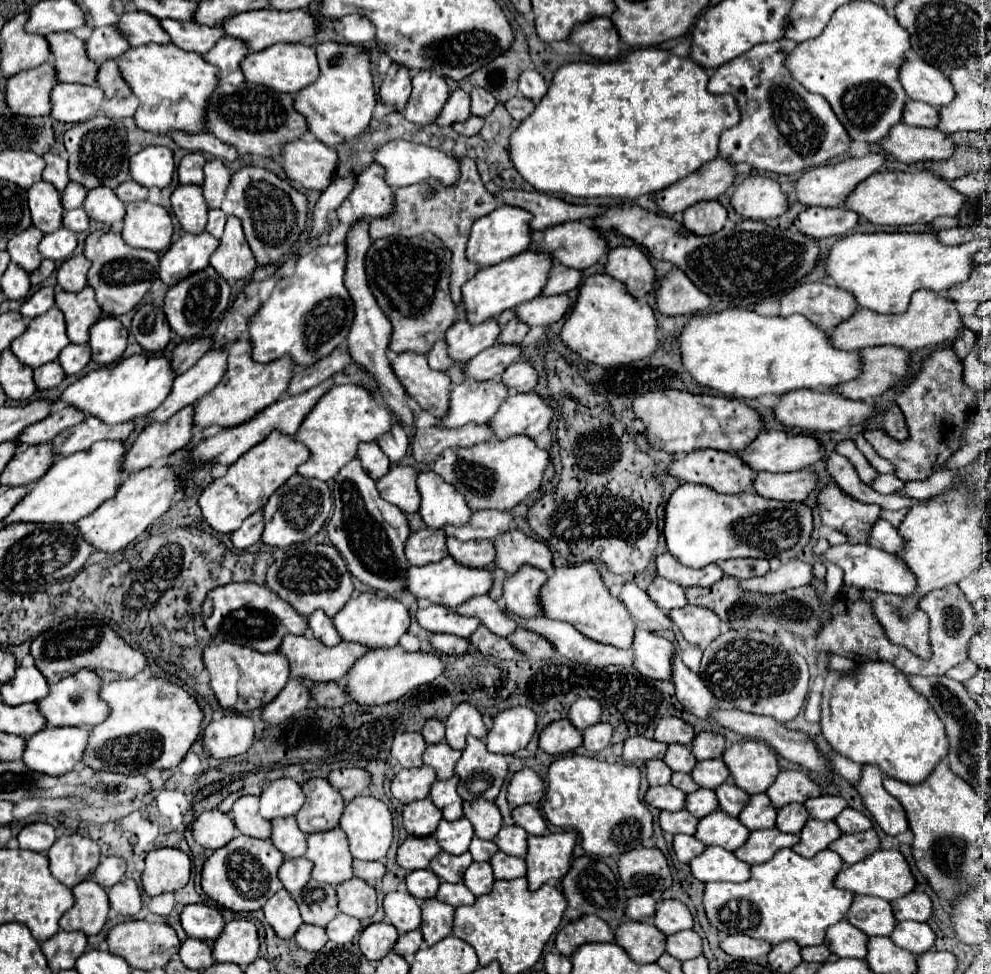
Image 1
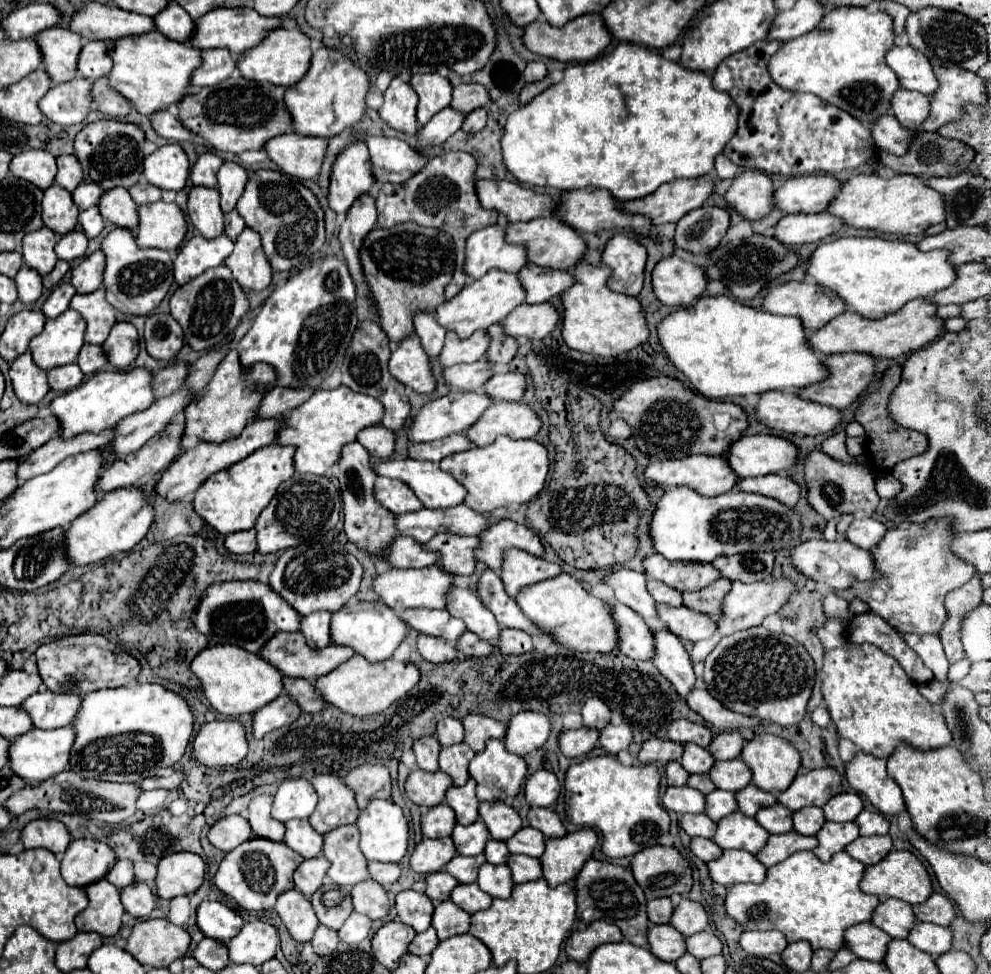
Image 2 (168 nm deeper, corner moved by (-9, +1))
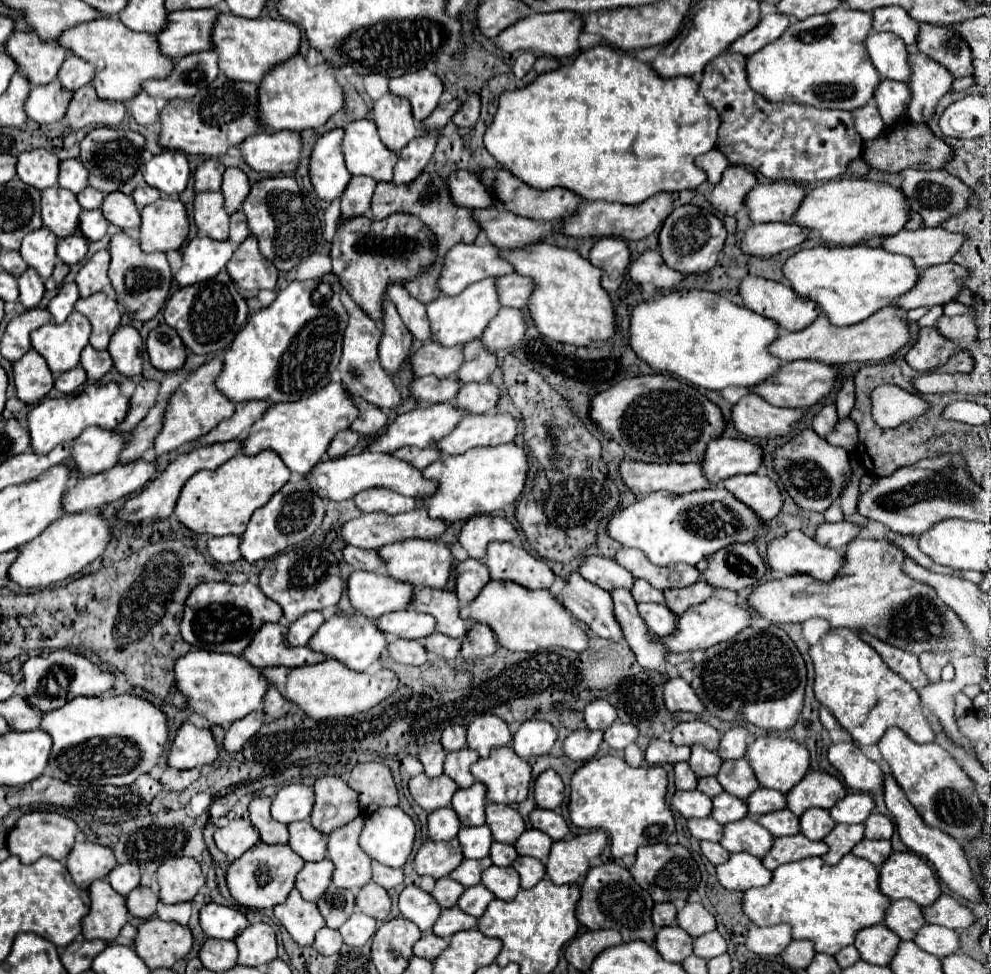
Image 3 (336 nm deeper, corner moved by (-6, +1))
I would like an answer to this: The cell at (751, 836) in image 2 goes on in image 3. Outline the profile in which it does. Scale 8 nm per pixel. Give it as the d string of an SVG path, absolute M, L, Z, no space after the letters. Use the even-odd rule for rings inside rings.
M745 817L741 821L733 821L725 825L725 833L721 839L721 845L729 851L729 853L751 853L755 857L763 857L767 855L767 851L773 847L775 837L761 827L757 821Z

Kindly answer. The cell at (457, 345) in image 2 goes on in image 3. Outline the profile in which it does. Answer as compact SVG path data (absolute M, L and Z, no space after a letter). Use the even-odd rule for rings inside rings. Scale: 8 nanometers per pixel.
M427 341L423 343L411 357L409 357L411 369L415 377L423 375L435 375L435 377L449 377L455 375L455 371L463 363L463 351L461 347L441 347L439 343Z

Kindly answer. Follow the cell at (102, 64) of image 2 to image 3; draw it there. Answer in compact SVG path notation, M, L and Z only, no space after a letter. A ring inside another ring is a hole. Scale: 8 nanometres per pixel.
M67 55L67 59L61 65L57 77L59 77L59 81L63 83L63 87L67 91L77 91L79 87L91 83L95 71L97 71L95 65L83 61L83 59L75 57L75 55Z

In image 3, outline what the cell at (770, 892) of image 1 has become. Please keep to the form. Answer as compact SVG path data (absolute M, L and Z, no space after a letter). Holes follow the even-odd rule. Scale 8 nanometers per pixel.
M853 853L845 855L837 865L827 865L821 857L801 859L795 863L785 863L773 873L773 881L761 889L749 889L743 895L743 911L755 925L777 925L789 923L793 927L793 939L809 939L815 943L815 951L835 955L839 949L853 945L857 931L879 925L885 919L885 911L891 905L891 899L879 891L879 869L873 863L855 857Z

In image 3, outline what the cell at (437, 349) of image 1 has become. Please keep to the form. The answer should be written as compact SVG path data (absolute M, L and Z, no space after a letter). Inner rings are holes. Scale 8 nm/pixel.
M389 283L387 287L387 297L395 303L405 327L411 331L411 335L419 341L429 341L431 339L431 329L429 321L425 315L425 305L411 295L407 295L405 287L401 283Z

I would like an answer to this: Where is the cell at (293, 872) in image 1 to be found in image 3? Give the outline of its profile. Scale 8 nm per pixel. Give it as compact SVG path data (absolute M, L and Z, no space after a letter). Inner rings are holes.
M329 859L317 861L317 863L305 863L305 867L297 875L295 887L303 895L305 901L317 901L317 897L323 895L323 891L331 883L333 875L333 863Z

